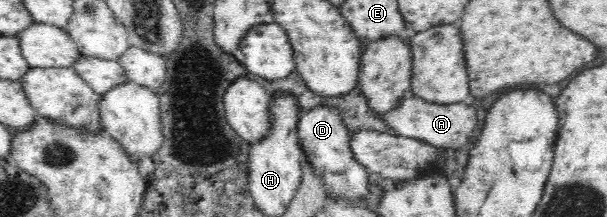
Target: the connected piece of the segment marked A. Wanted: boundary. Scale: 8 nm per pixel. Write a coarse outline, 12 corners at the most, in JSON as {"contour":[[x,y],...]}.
{"contour":[[406,90],[382,115],[393,134],[464,148],[476,124],[468,102],[434,104]]}

